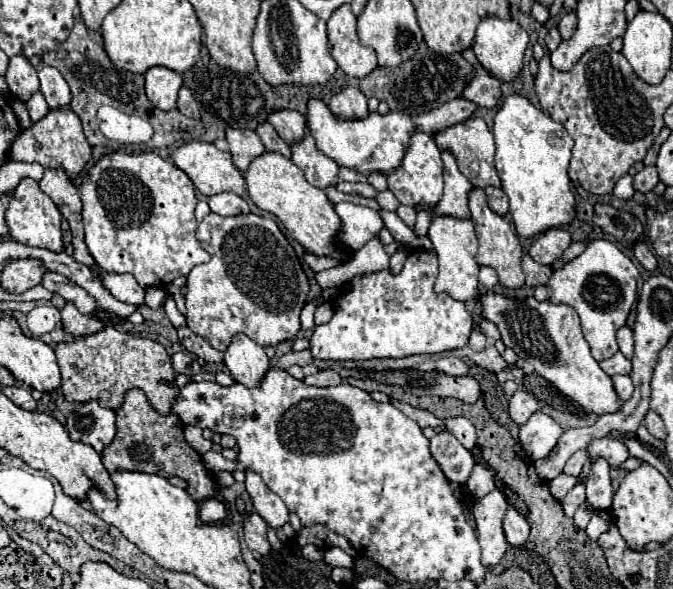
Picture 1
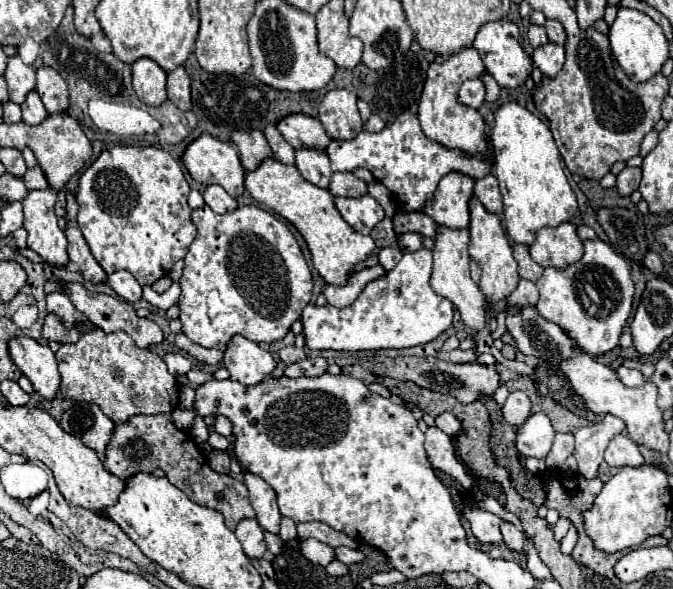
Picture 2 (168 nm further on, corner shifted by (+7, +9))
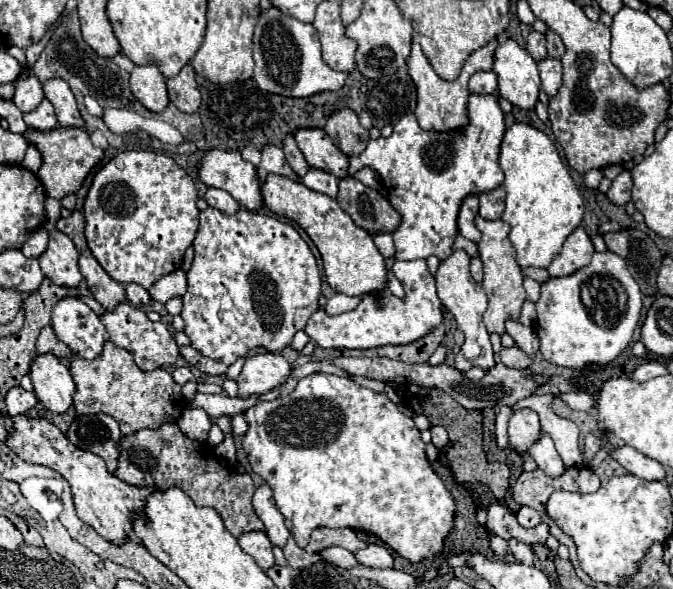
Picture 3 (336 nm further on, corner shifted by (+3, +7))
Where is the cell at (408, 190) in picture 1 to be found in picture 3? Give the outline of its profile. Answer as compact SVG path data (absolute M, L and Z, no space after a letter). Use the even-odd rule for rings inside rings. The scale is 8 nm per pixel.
M472 94L468 100L468 112L470 112L470 124L466 128L454 130L454 132L442 132L442 134L422 130L416 122L416 116L406 114L396 122L390 138L380 136L378 140L370 140L366 150L360 156L350 158L348 174L354 176L364 166L376 170L382 178L384 188L390 194L390 204L396 208L396 212L400 212L400 218L402 218L400 226L396 228L396 232L392 232L392 238L396 244L396 254L394 254L396 260L418 260L418 258L428 258L430 254L436 254L440 260L444 260L446 256L450 256L454 236L458 234L456 216L458 216L462 198L468 194L488 192L500 186L504 180L504 172L498 164L498 154L500 154L500 142L502 142L506 124L504 124L504 114L498 106L496 96Z

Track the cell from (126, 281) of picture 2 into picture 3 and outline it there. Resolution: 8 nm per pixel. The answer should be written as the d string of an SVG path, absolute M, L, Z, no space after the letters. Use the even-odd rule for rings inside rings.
M126 284L124 290L126 290L126 300L130 304L134 304L134 306L146 306L152 300L150 294L148 294L148 290L144 290L138 284Z

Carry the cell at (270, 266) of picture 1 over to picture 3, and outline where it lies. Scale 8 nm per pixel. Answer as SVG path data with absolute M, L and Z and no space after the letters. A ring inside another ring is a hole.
M206 208L200 212L200 228L192 246L194 262L188 270L188 290L182 296L182 318L186 322L186 336L204 356L230 366L252 348L266 348L272 352L282 350L290 346L294 334L302 330L312 312L318 310L322 284L318 264L292 224L246 208L240 208L234 216L226 216L216 208Z

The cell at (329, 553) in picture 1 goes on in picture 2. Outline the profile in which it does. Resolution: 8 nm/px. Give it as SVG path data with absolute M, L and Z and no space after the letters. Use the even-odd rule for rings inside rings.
M336 548L336 558L342 560L344 564L356 564L364 560L364 554L360 550L352 550L352 548Z

